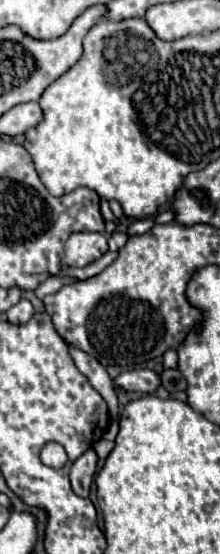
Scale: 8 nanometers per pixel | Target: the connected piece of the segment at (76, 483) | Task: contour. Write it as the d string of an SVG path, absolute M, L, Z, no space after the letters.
M93 448L87 450L83 456L79 456L73 462L71 472L69 472L69 478L71 478L73 492L77 496L81 496L81 498L87 498L89 496L89 488L91 488L95 470L97 470L97 454L95 454Z

